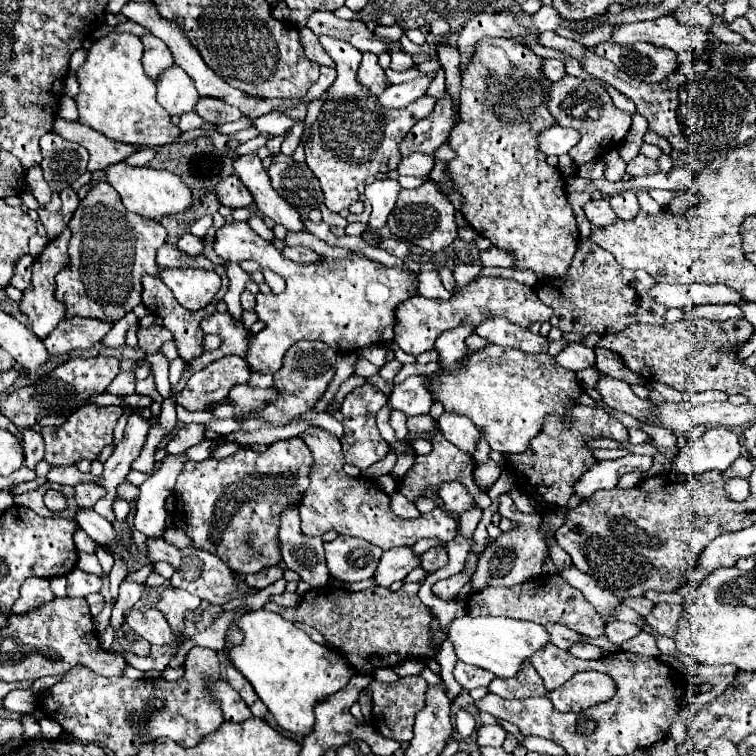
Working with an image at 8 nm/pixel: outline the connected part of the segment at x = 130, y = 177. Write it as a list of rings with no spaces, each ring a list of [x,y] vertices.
[[[118,162],[104,168],[104,174],[106,174],[106,182],[120,194],[126,210],[136,212],[142,218],[160,220],[162,216],[178,214],[190,206],[190,200],[192,200],[190,188],[180,180],[180,176],[168,170],[156,170],[156,168],[146,168],[146,166],[136,168],[136,166]]]

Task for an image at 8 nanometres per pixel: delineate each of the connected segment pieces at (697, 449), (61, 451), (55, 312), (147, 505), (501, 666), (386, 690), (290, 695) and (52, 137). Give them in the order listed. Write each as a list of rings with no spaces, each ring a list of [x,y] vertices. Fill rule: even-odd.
[[[710,428],[698,440],[686,438],[674,458],[672,470],[678,474],[702,474],[708,470],[726,470],[742,454],[740,438],[724,428]]]
[[[84,406],[72,412],[72,416],[66,418],[66,422],[58,426],[42,428],[42,438],[46,444],[46,456],[44,460],[56,468],[56,466],[70,466],[78,460],[92,460],[98,458],[100,450],[108,444],[112,444],[112,430],[122,416],[120,406]]]
[[[66,228],[56,240],[52,240],[44,250],[42,254],[34,260],[34,266],[32,266],[32,284],[22,292],[22,300],[20,300],[20,312],[28,318],[28,324],[30,324],[30,330],[40,338],[44,340],[56,326],[58,322],[64,318],[64,304],[54,298],[54,290],[56,290],[56,274],[66,268],[68,264],[68,240],[70,240],[70,230]]]
[[[186,452],[176,456],[166,456],[160,468],[140,486],[134,526],[148,538],[164,538],[166,532],[164,502],[174,492],[176,478],[184,470],[186,462],[188,462]]]
[[[470,614],[462,618],[454,618],[448,626],[448,640],[454,646],[454,652],[458,660],[480,666],[484,670],[490,670],[492,674],[500,678],[516,676],[524,660],[530,660],[530,656],[540,650],[544,644],[548,644],[548,632],[544,626],[526,622],[526,620],[514,620],[514,618],[474,618]]]
[[[406,676],[400,678],[392,684],[384,684],[384,682],[372,682],[370,686],[372,692],[372,700],[374,700],[374,708],[372,708],[372,718],[374,718],[374,726],[376,730],[390,740],[396,742],[410,742],[412,740],[412,720],[416,718],[416,714],[424,708],[424,694],[426,694],[426,680],[422,676]]]
[[[248,612],[238,620],[238,626],[246,636],[242,646],[230,650],[232,664],[254,686],[278,726],[294,734],[310,734],[314,728],[314,706],[344,688],[354,670],[336,650],[312,642],[306,632],[274,612]]]
[[[48,132],[40,138],[42,148],[42,170],[48,186],[54,192],[62,192],[74,184],[88,164],[88,150],[80,148],[76,142],[68,142],[54,132]]]

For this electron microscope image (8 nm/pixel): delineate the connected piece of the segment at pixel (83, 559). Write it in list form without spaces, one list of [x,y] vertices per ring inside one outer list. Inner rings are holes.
[[[82,552],[78,553],[78,562],[76,567],[84,570],[85,572],[96,574],[99,577],[103,574],[102,567],[96,554],[84,554]]]

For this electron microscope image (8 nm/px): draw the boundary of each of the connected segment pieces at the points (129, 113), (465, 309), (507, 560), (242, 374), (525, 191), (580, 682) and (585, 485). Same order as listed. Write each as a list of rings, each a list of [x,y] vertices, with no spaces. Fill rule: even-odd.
[[[110,32],[104,38],[100,38],[96,44],[92,44],[86,52],[84,64],[76,72],[76,80],[80,84],[80,92],[74,100],[78,104],[80,122],[102,132],[106,138],[116,140],[116,142],[124,142],[124,144],[132,144],[136,148],[144,148],[144,146],[154,148],[154,146],[172,144],[180,136],[180,128],[172,126],[170,114],[162,106],[158,106],[158,102],[156,102],[156,84],[144,74],[142,40],[136,34]]]
[[[480,278],[462,288],[460,294],[450,300],[428,300],[424,296],[414,296],[404,304],[396,306],[396,326],[394,326],[394,342],[408,354],[418,356],[426,350],[434,348],[436,338],[458,324],[470,322],[478,326],[486,316],[504,316],[520,326],[530,326],[532,322],[546,322],[552,316],[552,308],[540,302],[536,292],[524,284],[504,278]]]
[[[508,494],[500,496],[500,516],[510,518],[516,526],[508,532],[502,532],[494,544],[490,544],[478,558],[476,572],[472,576],[472,586],[474,590],[482,590],[486,586],[514,586],[526,580],[532,580],[542,574],[542,564],[548,558],[548,538],[540,532],[542,526],[542,516],[540,514],[522,514],[514,502],[510,500]],[[524,542],[524,544],[522,544]]]
[[[226,356],[194,372],[176,400],[190,412],[204,410],[210,402],[224,400],[232,386],[246,384],[248,378],[250,368],[246,360],[240,356]]]
[[[484,38],[480,40],[480,44],[476,44],[476,50],[472,54],[472,60],[468,62],[468,66],[464,68],[462,72],[462,92],[460,92],[460,122],[452,128],[450,132],[450,138],[448,138],[448,144],[450,148],[458,154],[454,160],[448,162],[448,170],[450,170],[450,176],[454,180],[454,186],[458,192],[462,192],[464,196],[464,218],[468,220],[468,224],[480,234],[480,236],[486,236],[496,248],[502,248],[506,252],[510,252],[516,262],[514,262],[514,268],[518,270],[532,270],[536,274],[536,278],[542,282],[542,280],[552,280],[552,278],[560,278],[564,276],[564,272],[568,272],[570,268],[570,262],[572,262],[572,256],[578,248],[578,226],[576,226],[576,218],[574,218],[574,212],[570,208],[570,204],[566,202],[566,190],[564,190],[564,178],[562,174],[558,172],[558,168],[554,166],[548,166],[546,162],[546,156],[538,150],[538,132],[540,128],[550,128],[556,124],[556,120],[552,118],[552,114],[546,110],[546,102],[548,102],[548,88],[550,88],[550,80],[546,80],[540,72],[540,66],[542,66],[542,60],[526,46],[510,40],[510,38]]]
[[[578,672],[558,690],[550,692],[548,698],[558,712],[582,712],[592,704],[610,700],[614,694],[616,684],[610,676],[602,672]]]
[[[628,454],[619,459],[599,461],[576,482],[574,494],[588,500],[596,490],[615,488],[623,474],[634,470],[644,474],[650,466],[652,466],[652,458],[645,455]]]

